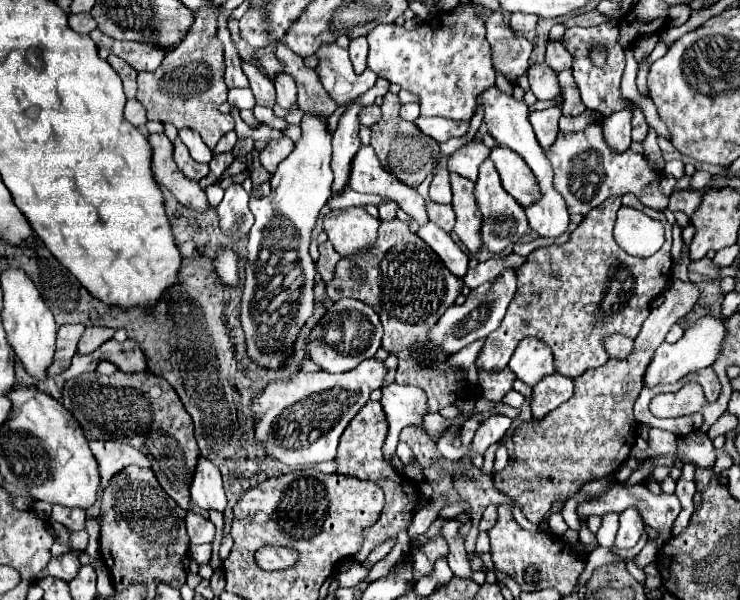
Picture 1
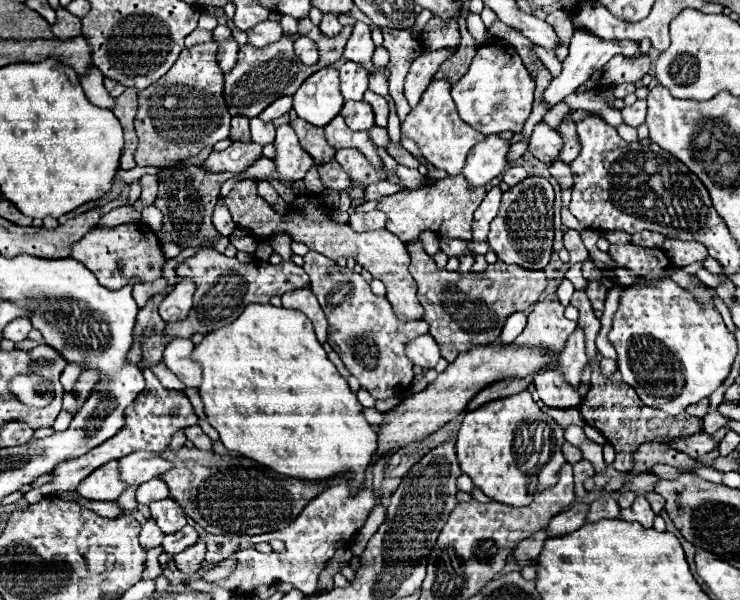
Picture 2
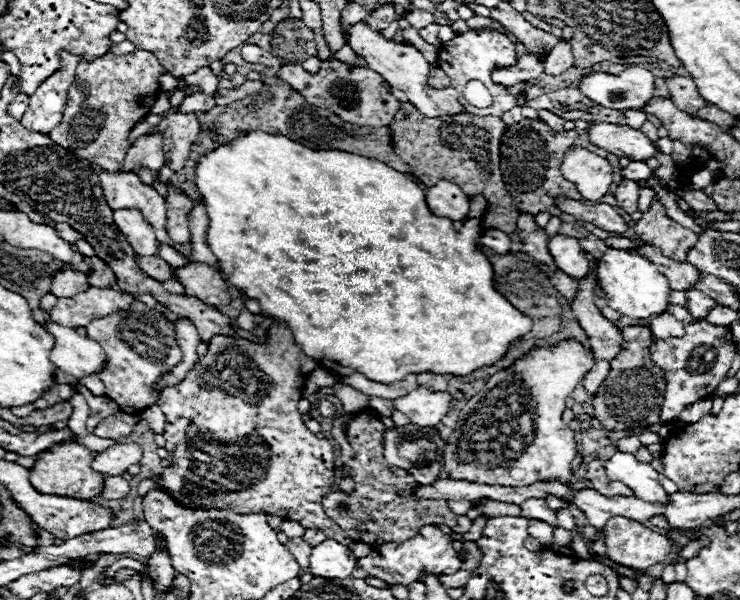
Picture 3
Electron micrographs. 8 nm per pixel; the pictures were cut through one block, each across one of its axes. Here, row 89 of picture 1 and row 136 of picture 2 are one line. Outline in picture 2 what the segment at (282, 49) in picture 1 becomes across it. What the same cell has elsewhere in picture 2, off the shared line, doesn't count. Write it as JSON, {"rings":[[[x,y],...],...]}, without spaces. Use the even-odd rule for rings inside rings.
{"rings":[[[302,118],[290,120],[290,126],[294,128],[294,132],[298,134],[298,140],[302,144],[302,148],[314,158],[314,160],[322,160],[322,162],[330,162],[336,154],[334,148],[330,148],[330,144],[326,142],[322,128],[310,126],[308,122],[304,122]]]}

